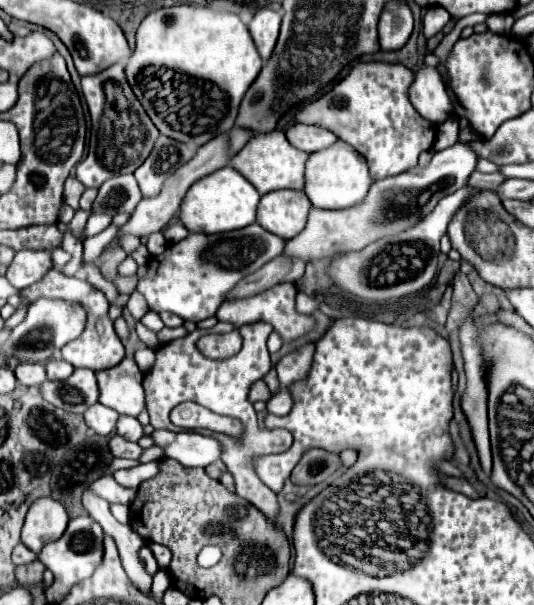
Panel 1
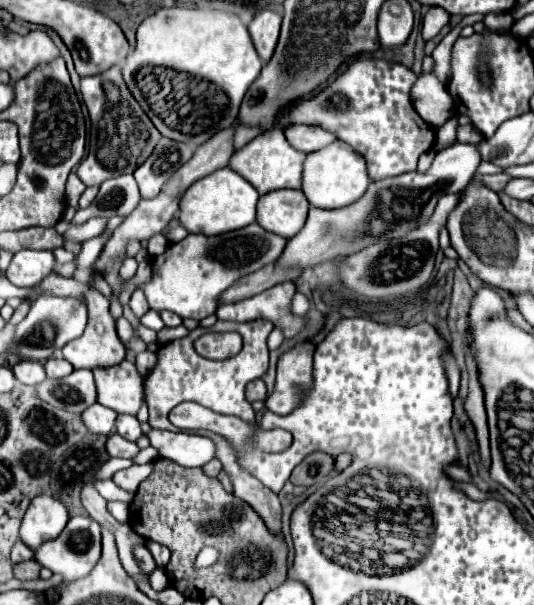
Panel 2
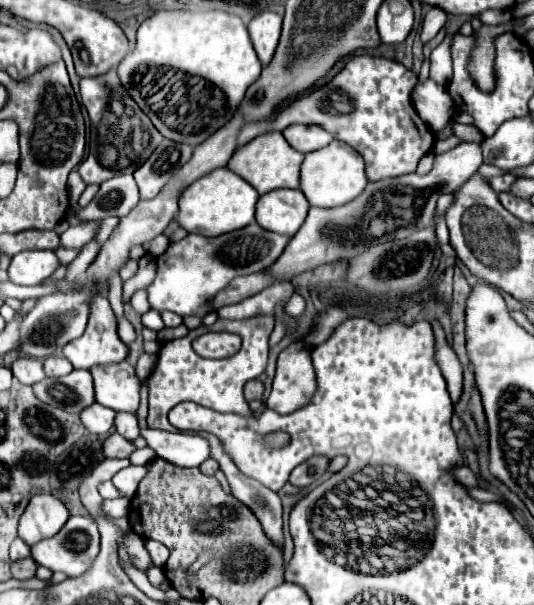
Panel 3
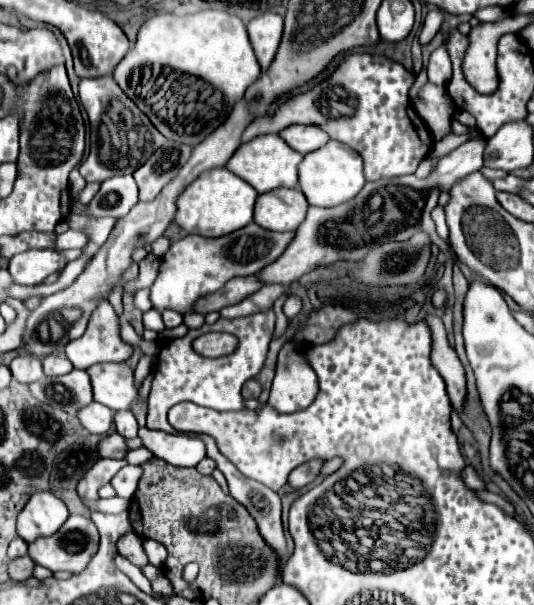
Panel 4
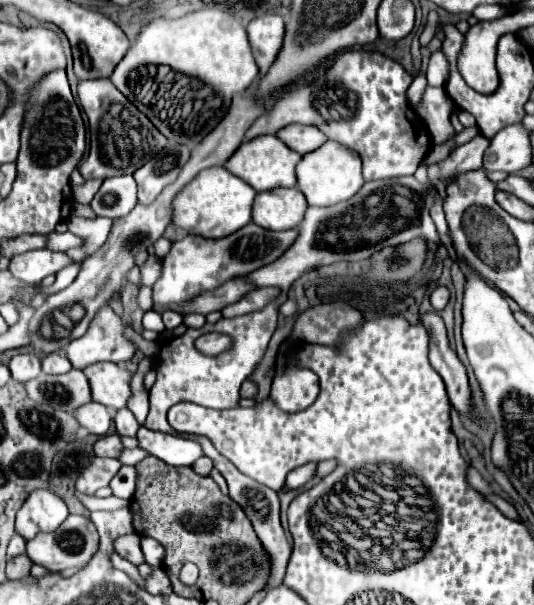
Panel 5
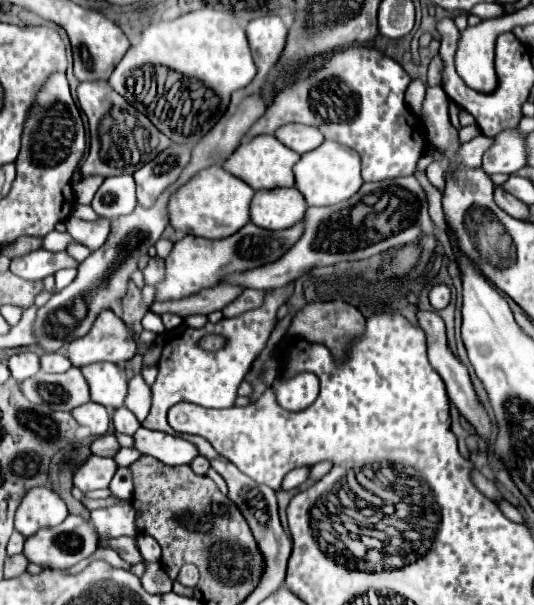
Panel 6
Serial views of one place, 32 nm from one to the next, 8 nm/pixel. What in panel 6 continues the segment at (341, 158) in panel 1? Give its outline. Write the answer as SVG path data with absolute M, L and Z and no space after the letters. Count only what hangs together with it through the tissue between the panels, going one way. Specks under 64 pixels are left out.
M326 140L316 150L302 154L298 164L294 166L294 176L296 188L304 194L308 206L332 206L344 202L352 198L364 184L360 176L360 156L352 148L340 146L330 140Z

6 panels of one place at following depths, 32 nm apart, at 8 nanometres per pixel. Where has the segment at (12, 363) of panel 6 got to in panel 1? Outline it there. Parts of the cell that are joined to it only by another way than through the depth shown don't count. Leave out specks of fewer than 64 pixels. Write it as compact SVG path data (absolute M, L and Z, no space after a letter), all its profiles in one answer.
M18 364L14 370L16 378L24 386L42 386L46 380L46 368L44 364Z

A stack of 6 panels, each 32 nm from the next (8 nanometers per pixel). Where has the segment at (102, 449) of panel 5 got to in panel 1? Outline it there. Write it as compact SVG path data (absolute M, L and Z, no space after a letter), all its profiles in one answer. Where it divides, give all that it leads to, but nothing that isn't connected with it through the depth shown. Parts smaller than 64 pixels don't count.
M114 436L114 438L110 440L110 450L112 450L112 454L118 456L118 458L138 458L138 456L142 456L142 452L144 452L138 442L128 442L128 440L124 440L122 436Z

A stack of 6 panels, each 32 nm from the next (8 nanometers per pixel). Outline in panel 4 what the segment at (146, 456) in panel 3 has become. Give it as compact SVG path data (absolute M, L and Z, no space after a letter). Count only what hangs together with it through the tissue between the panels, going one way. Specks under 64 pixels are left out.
M138 448L138 450L130 450L130 452L126 454L126 460L128 460L128 464L144 464L144 462L148 462L152 456L154 456L154 454L152 454L148 448Z

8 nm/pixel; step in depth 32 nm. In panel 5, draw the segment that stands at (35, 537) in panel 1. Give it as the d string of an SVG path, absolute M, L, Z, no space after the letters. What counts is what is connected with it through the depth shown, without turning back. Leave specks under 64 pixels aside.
M34 490L16 514L16 532L32 540L40 532L54 532L68 518L66 504L50 490Z

